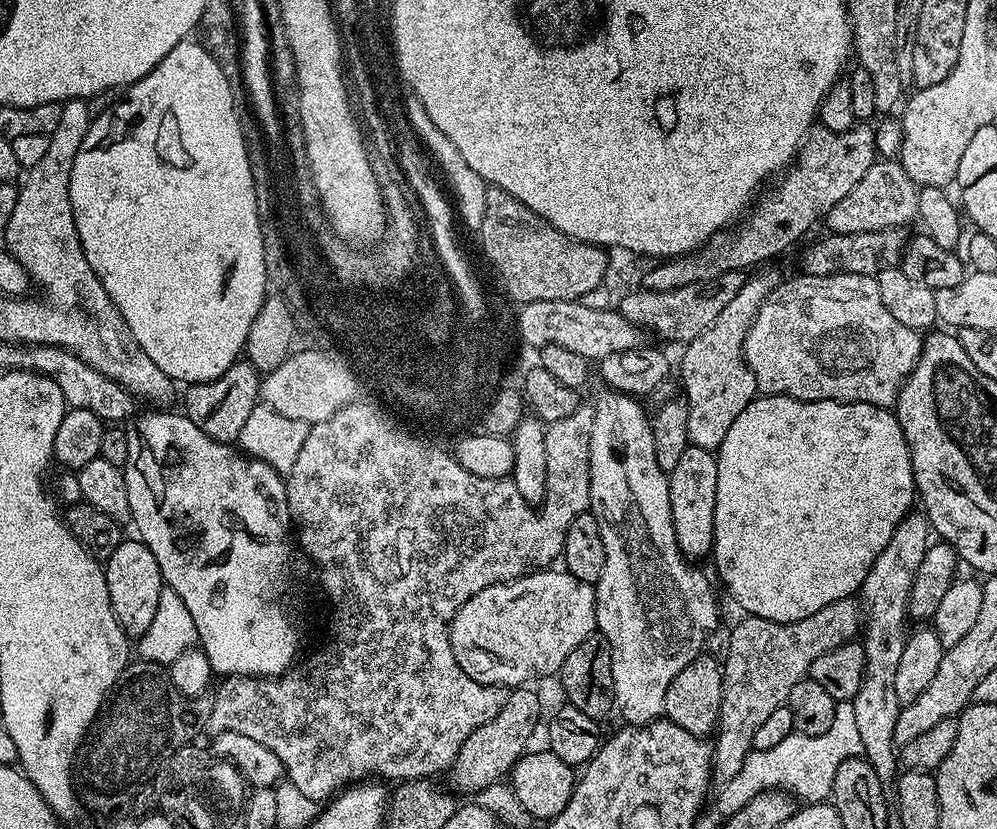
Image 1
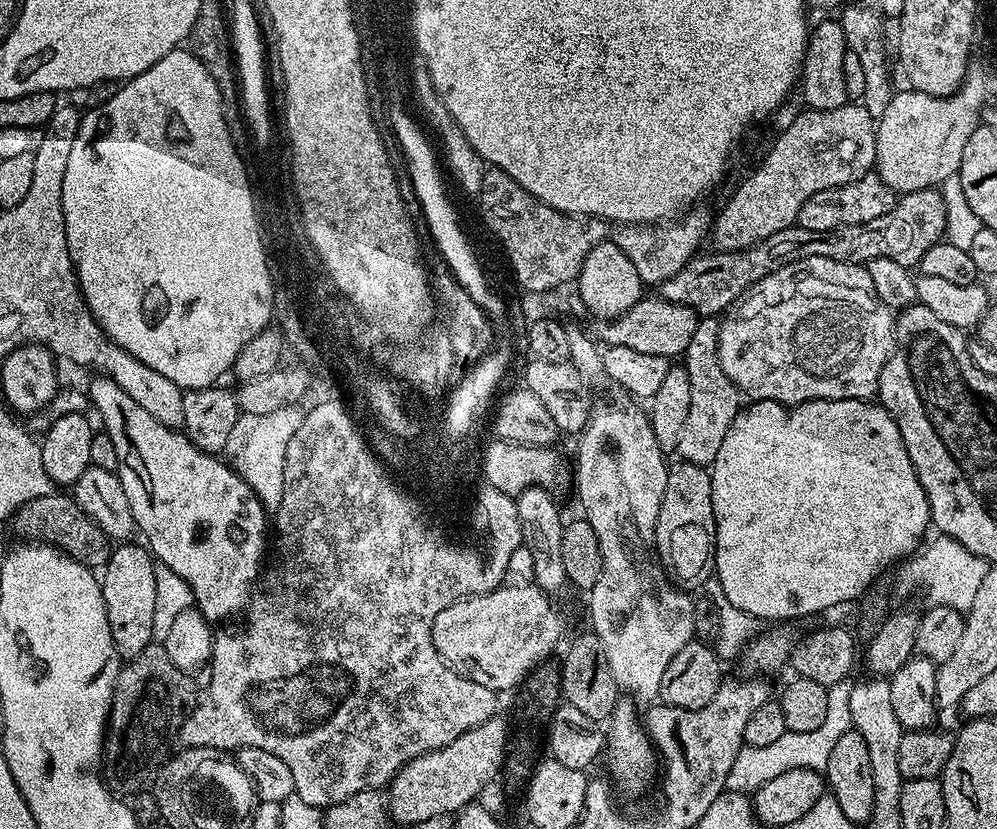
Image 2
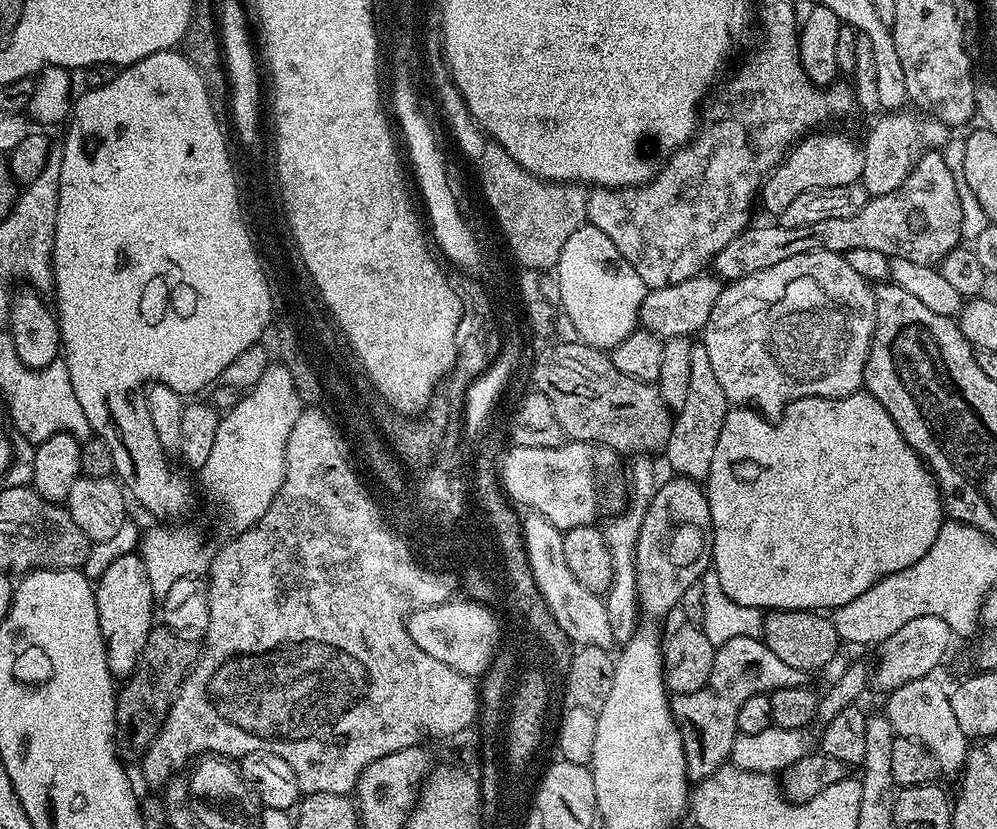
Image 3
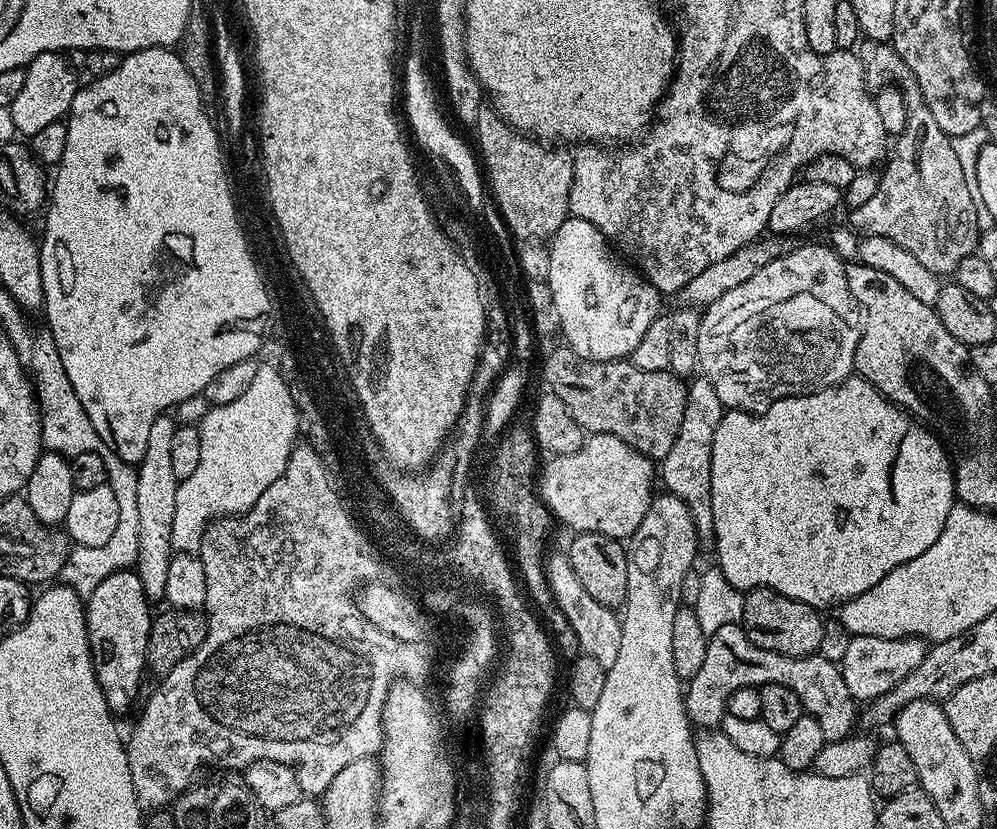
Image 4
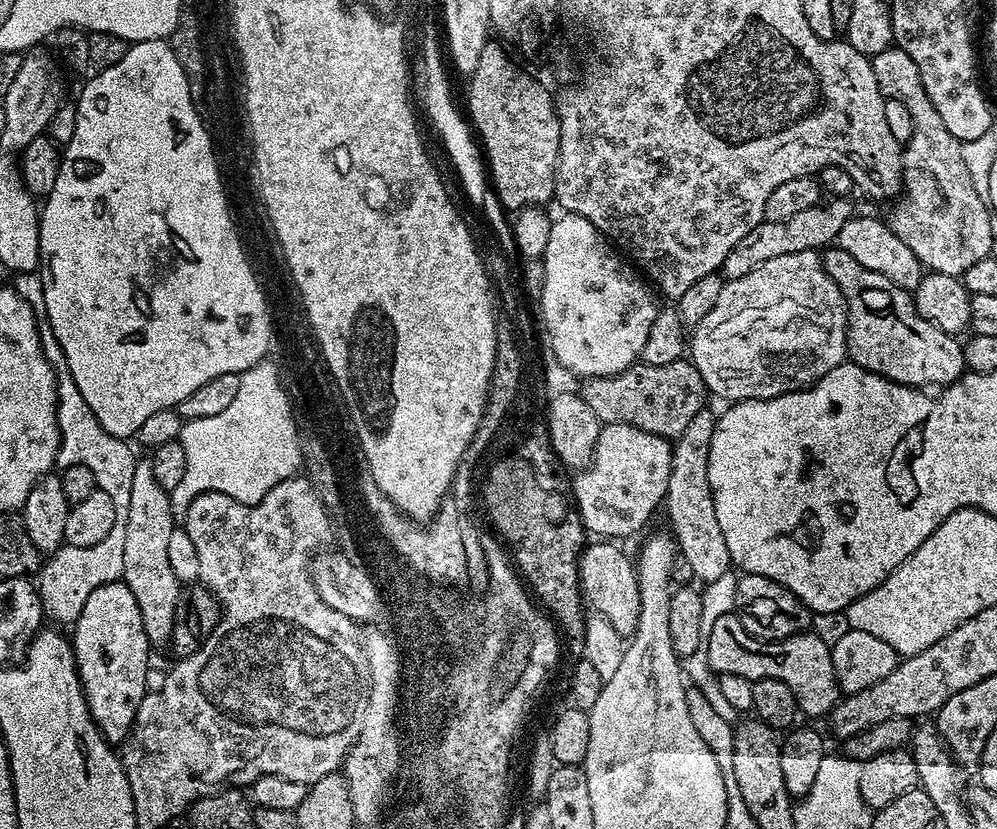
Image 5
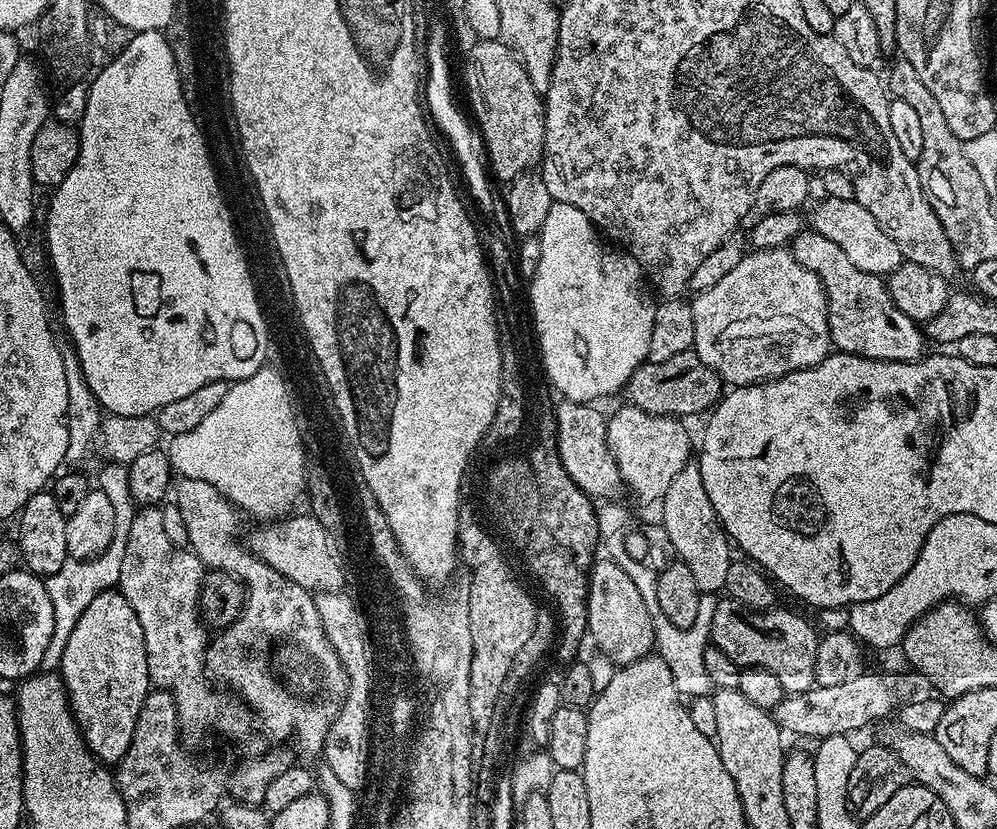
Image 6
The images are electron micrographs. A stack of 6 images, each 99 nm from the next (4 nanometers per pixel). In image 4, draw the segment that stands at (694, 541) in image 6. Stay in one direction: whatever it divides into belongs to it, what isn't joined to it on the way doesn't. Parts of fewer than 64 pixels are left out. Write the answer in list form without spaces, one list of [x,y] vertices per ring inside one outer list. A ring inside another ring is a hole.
[[[703,378],[696,379],[688,384],[686,414],[682,414],[682,427],[678,429],[678,438],[674,438],[674,446],[670,446],[670,454],[666,454],[666,458],[659,461],[658,476],[659,479],[660,476],[664,479],[664,484],[668,487],[665,489],[671,495],[682,498],[682,502],[686,502],[690,510],[690,518],[694,518],[697,537],[701,541],[711,541],[714,530],[712,487],[710,486],[712,447],[714,430],[718,430],[718,422],[722,422],[726,409],[718,398],[718,390],[714,390],[712,383]]]

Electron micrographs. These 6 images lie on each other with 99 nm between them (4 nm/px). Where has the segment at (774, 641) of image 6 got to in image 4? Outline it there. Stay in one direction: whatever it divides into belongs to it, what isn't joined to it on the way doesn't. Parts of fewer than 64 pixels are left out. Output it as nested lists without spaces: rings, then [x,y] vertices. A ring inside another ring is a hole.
[[[739,623],[724,625],[709,635],[706,662],[702,662],[702,670],[687,681],[684,708],[697,729],[712,730],[723,721],[728,698],[734,694],[734,690],[759,689],[761,684],[790,686],[790,690],[798,694],[805,713],[813,716],[818,726],[822,726],[822,734],[827,741],[853,735],[855,728],[852,727],[856,720],[858,724],[858,701],[850,694],[840,673],[839,663],[828,661],[819,654],[798,658],[760,649],[750,642],[747,631]]]

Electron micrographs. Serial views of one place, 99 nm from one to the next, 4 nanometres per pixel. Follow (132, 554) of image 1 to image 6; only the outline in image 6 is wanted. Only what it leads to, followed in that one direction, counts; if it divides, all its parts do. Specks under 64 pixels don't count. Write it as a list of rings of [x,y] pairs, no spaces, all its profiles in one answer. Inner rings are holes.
[[[119,590],[98,594],[98,598],[94,598],[86,610],[82,610],[82,618],[78,618],[78,626],[74,626],[70,642],[66,642],[66,650],[62,650],[58,675],[64,682],[64,691],[72,703],[72,714],[90,751],[106,765],[119,764],[126,750],[130,750],[130,738],[134,738],[134,726],[138,722],[142,702],[150,691],[142,626],[138,622],[138,614],[134,614],[134,606],[126,602]]]

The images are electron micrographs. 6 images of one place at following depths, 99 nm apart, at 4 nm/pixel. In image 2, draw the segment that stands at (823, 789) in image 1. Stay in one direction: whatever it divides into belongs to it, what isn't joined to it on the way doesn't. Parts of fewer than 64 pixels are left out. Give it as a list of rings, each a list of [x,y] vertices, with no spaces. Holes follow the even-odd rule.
[[[847,678],[827,687],[826,719],[822,722],[822,726],[818,726],[818,730],[806,730],[806,734],[786,731],[782,734],[782,738],[778,738],[767,746],[741,748],[738,758],[734,758],[734,766],[730,766],[727,791],[751,794],[757,792],[762,786],[766,786],[766,782],[770,782],[770,778],[778,778],[778,774],[786,774],[786,770],[795,768],[823,770],[830,758],[830,750],[834,750],[838,738],[853,731],[850,718],[852,685],[853,681]]]

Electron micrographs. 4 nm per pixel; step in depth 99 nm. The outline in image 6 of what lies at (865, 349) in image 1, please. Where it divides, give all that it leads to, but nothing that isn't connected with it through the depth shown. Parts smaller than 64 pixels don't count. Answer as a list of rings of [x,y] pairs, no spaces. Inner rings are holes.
[[[787,247],[757,248],[749,251],[742,258],[742,262],[738,262],[738,266],[734,266],[734,270],[730,270],[730,274],[726,274],[726,278],[718,278],[718,282],[714,282],[714,286],[710,286],[710,290],[695,293],[691,297],[690,303],[694,314],[692,348],[698,354],[698,358],[702,358],[702,362],[706,366],[710,366],[710,370],[718,373],[725,385],[732,388],[745,388],[747,384],[763,384],[766,380],[777,380],[778,377],[796,372],[800,368],[809,368],[826,359],[834,348],[832,336],[828,332],[828,299],[822,282],[814,273],[806,270],[806,266],[799,264]]]

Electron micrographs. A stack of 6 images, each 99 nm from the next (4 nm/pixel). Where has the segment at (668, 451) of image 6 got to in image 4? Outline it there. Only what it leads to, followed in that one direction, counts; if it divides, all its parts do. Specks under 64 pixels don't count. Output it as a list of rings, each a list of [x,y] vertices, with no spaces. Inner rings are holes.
[[[591,434],[584,444],[570,454],[553,456],[545,459],[538,472],[538,493],[551,515],[561,520],[573,533],[597,532],[610,538],[627,541],[642,526],[642,518],[646,518],[646,510],[652,505],[654,489],[654,464],[647,456],[634,446],[622,442],[622,438],[614,438],[614,434]]]

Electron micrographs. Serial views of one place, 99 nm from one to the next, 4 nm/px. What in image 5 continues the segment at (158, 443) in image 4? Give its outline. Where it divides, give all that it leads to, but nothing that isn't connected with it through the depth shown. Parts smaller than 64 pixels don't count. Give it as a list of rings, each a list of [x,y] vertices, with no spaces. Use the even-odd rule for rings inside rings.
[[[137,459],[134,482],[130,486],[130,518],[126,518],[126,566],[123,581],[134,593],[138,610],[142,610],[142,626],[152,646],[169,643],[172,620],[176,617],[176,603],[180,601],[182,591],[182,582],[170,568],[170,558],[166,556],[166,542],[174,527],[172,516],[172,497],[158,482],[151,459]]]

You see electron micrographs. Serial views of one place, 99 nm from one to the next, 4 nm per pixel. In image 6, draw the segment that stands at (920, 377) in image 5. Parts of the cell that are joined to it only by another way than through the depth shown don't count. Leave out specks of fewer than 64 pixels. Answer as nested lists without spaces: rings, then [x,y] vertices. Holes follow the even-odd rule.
[[[811,230],[800,231],[791,240],[790,251],[799,264],[822,282],[828,299],[828,332],[839,351],[886,362],[918,360],[925,355],[923,331],[917,321],[906,318],[906,314],[894,306],[894,298],[890,298],[887,283],[881,277],[858,270],[830,238],[822,238],[822,234]]]

